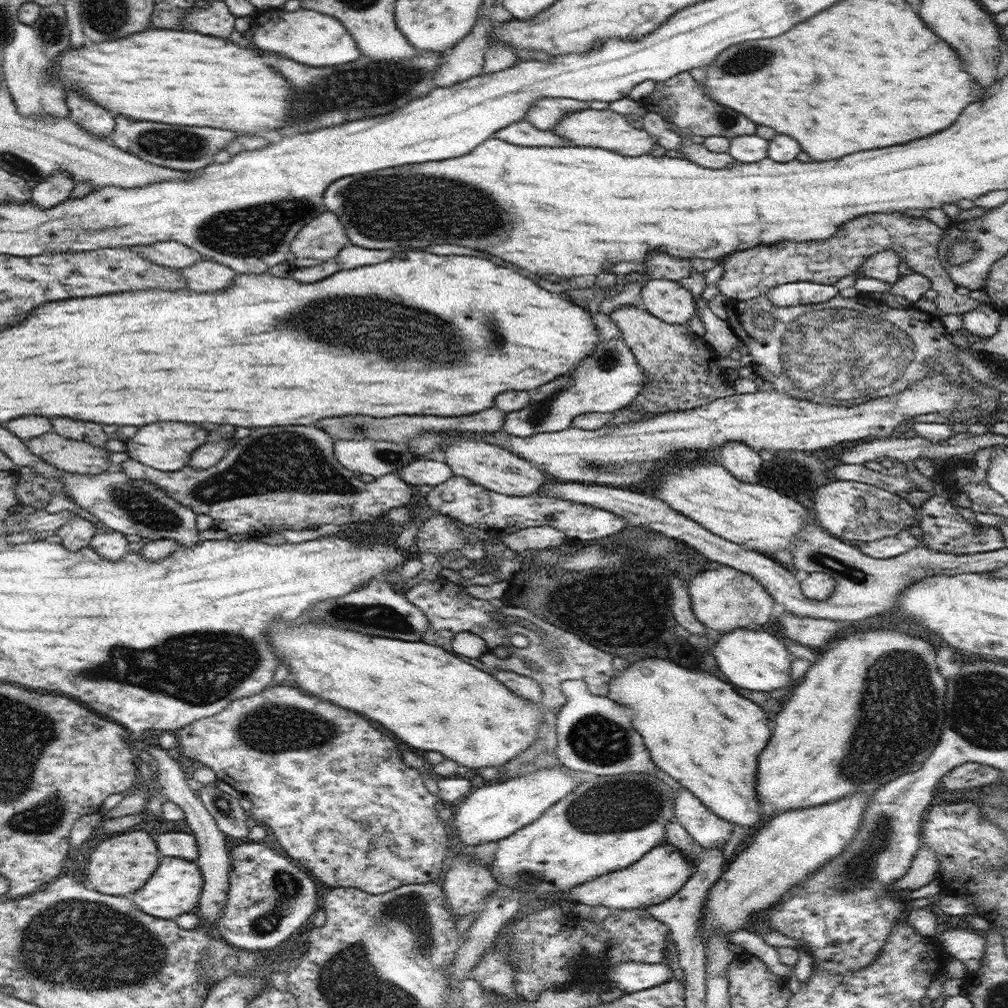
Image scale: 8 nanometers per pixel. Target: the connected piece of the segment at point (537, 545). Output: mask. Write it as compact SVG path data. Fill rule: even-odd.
M537 526L522 529L516 533L501 536L501 542L518 554L525 550L545 550L565 543L567 537L563 531L550 526Z

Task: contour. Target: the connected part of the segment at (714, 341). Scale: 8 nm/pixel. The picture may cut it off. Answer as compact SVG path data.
M703 297L698 298L697 310L696 319L702 321L703 340L706 346L714 349L721 358L728 355L734 356L740 343L729 322L715 316Z

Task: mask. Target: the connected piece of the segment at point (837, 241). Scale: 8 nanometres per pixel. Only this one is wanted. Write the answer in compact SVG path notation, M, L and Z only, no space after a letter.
M898 211L866 213L840 225L840 230L826 240L760 243L760 246L754 248L734 251L734 254L729 254L721 261L724 273L716 287L729 300L745 301L766 295L768 290L788 282L808 281L834 285L840 278L855 274L870 255L892 250L898 253L900 262L905 260L914 272L926 275L932 280L931 289L938 292L933 302L938 306L939 316L950 319L950 316L963 315L984 302L956 292L957 284L938 260L938 242L942 235L944 229L926 217L909 216Z

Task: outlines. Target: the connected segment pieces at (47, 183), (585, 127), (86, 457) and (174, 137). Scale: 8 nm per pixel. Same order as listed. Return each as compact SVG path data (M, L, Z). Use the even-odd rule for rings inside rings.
M56 172L31 189L31 200L46 209L68 200L74 188L72 176L66 172Z
M580 110L574 114L564 116L554 128L554 133L564 137L568 144L576 146L600 147L606 150L612 150L618 154L627 156L640 156L650 154L652 148L656 146L656 138L652 137L648 131L638 126L631 126L624 115L614 112L614 110Z
M54 430L27 440L26 446L32 454L56 466L60 471L77 474L100 474L107 470L110 461L110 451L105 447L94 446L84 441L75 441L65 436L60 436Z
M118 114L112 131L112 143L130 154L152 163L156 166L171 168L171 170L198 170L204 168L214 160L214 155L226 148L230 140L240 134L232 130L218 130L218 128L202 128L202 126L172 126L172 124L158 124L158 122L140 122L130 120Z

